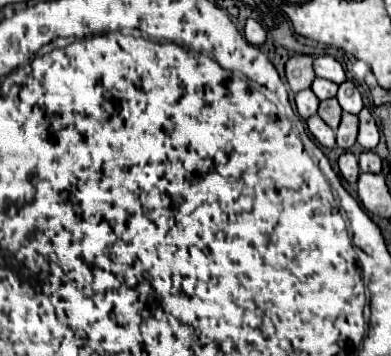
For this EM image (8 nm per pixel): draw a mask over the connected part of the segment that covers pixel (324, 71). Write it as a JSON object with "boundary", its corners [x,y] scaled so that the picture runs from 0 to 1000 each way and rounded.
{"boundary":[[[816,157],[816,163],[806,163],[801,191],[806,191],[806,208],[816,219],[852,225],[857,236],[877,236],[887,225],[877,185],[852,157]]]}

